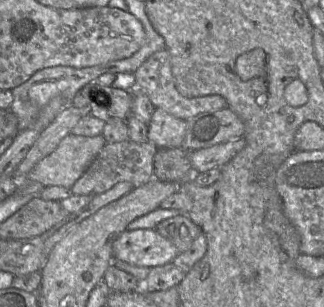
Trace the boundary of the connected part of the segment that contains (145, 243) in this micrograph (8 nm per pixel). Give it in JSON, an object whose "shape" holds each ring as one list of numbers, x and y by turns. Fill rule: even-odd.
{"shape":[[155,229,126,230,114,240,112,249,114,260,146,268,170,264,180,253]]}

